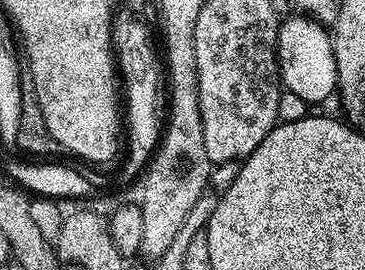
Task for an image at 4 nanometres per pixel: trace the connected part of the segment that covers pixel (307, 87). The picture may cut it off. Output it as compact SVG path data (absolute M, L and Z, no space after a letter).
M288 16L281 21L276 37L276 61L280 64L283 89L294 97L304 102L324 102L337 93L332 35L312 18Z

